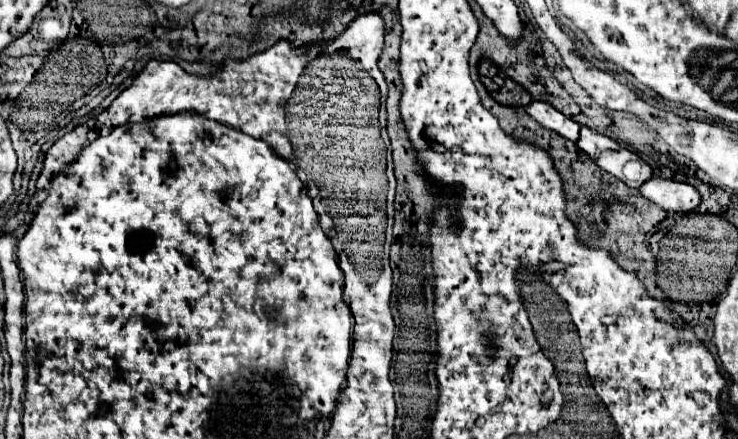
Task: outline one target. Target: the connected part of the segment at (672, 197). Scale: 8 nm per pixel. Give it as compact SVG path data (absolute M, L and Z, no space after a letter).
M656 176L640 186L640 194L672 212L692 212L700 204L700 194L694 186Z

